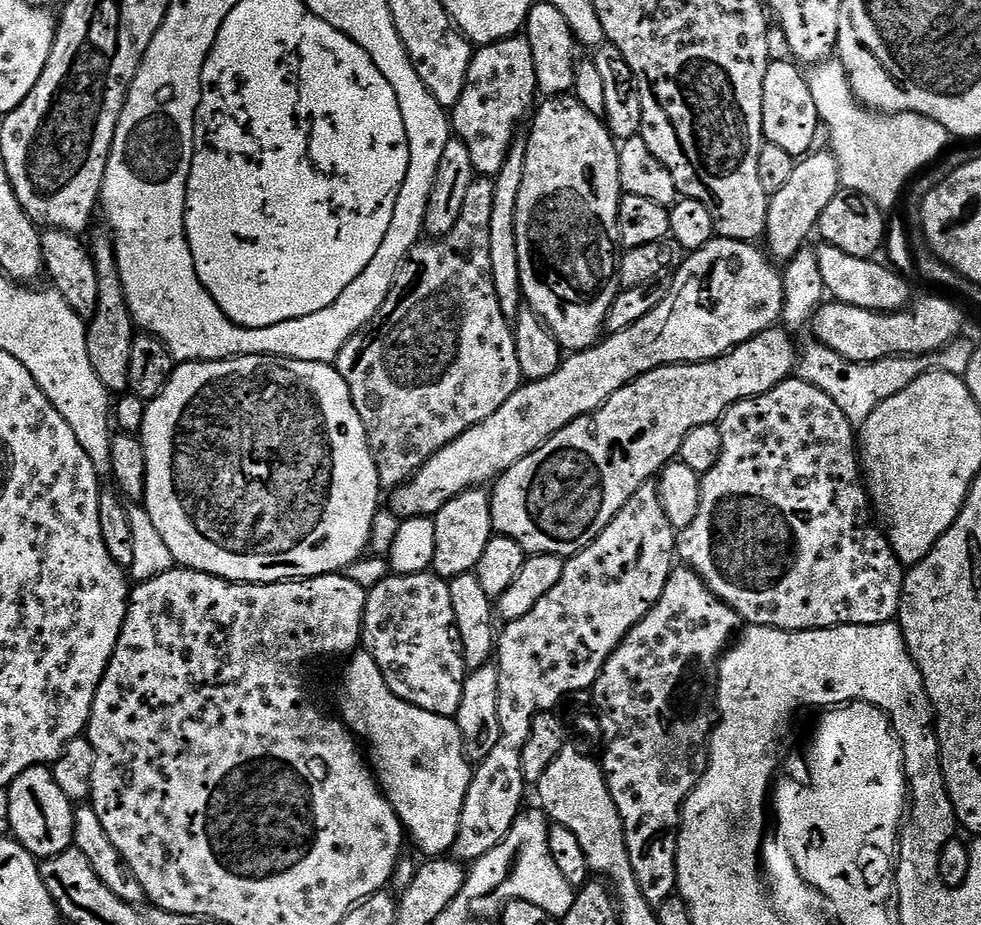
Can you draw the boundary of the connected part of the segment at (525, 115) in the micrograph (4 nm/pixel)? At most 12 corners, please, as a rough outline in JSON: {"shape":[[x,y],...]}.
{"shape":[[517,34],[473,51],[450,109],[479,175],[502,170],[537,100]]}

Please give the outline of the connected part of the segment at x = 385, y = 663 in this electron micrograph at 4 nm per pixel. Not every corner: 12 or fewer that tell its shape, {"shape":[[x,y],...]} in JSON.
{"shape":[[448,581],[367,589],[386,686],[455,717],[466,669]]}

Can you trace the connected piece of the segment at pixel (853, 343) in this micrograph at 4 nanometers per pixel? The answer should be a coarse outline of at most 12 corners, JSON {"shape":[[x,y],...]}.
{"shape":[[924,296],[898,312],[827,302],[810,328],[850,362],[939,352],[963,310]]}

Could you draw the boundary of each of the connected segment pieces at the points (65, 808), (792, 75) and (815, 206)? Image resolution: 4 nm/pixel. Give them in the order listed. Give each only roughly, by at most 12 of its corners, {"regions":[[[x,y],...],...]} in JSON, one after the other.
{"regions":[[[51,767],[6,791],[11,835],[45,861],[73,847],[74,804]],[[799,63],[762,82],[767,143],[804,158],[822,125]],[[831,154],[801,159],[768,201],[767,251],[787,262],[841,191]]]}

